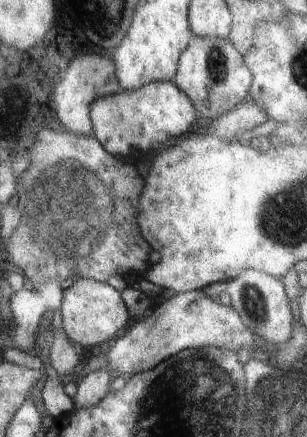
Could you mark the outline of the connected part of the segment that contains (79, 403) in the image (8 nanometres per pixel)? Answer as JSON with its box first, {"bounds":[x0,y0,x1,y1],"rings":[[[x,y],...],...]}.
{"bounds":[70,369,110,410],"rings":[[[108,369],[94,370],[77,379],[78,392],[71,401],[70,407],[75,410],[96,406],[106,394],[109,394],[110,377]]]}

